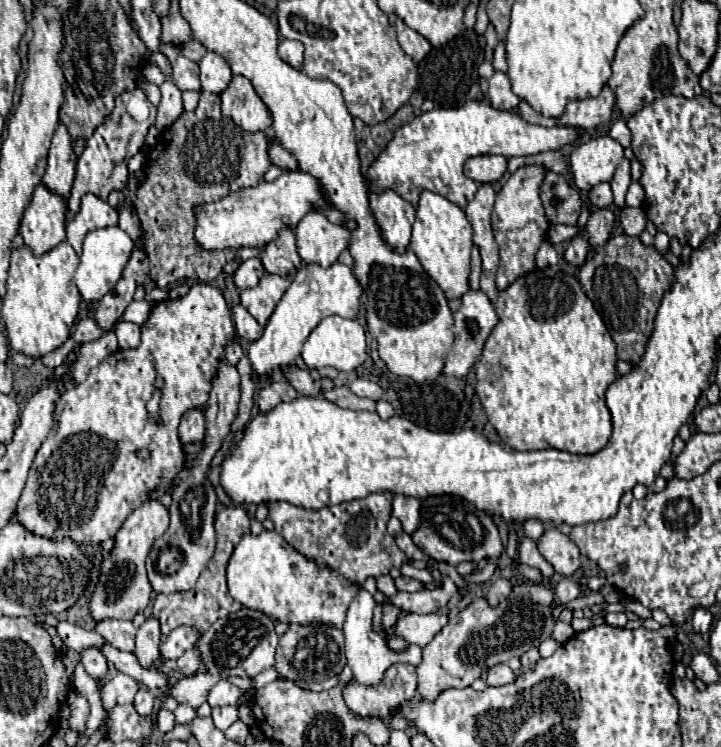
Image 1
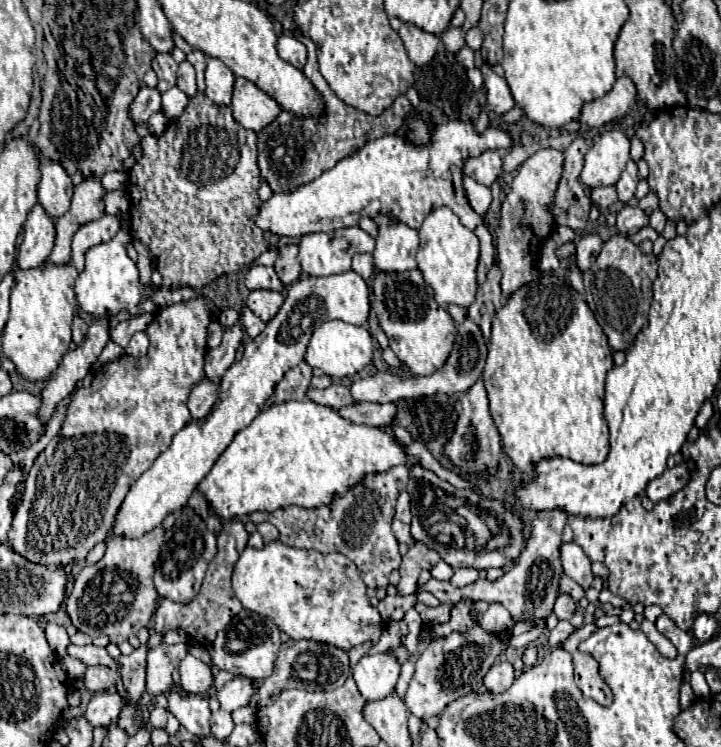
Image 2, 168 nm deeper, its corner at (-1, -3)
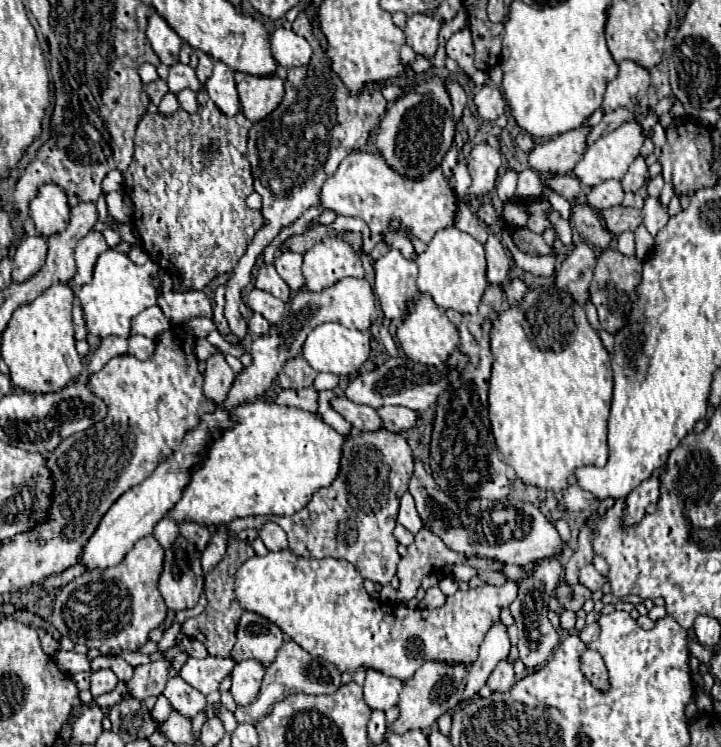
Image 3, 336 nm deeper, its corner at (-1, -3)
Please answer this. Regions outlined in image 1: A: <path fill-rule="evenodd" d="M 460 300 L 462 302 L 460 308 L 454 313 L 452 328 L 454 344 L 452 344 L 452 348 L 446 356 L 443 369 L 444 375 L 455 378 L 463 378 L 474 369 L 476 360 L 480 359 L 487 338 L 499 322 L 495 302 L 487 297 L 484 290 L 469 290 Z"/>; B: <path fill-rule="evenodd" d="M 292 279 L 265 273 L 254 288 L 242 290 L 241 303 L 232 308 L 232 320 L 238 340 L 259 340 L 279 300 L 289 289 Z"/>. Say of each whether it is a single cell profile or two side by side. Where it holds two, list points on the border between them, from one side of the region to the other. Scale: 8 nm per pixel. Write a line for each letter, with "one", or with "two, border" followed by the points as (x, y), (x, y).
A: one
B: two, border (240, 305), (251, 315), (263, 327)

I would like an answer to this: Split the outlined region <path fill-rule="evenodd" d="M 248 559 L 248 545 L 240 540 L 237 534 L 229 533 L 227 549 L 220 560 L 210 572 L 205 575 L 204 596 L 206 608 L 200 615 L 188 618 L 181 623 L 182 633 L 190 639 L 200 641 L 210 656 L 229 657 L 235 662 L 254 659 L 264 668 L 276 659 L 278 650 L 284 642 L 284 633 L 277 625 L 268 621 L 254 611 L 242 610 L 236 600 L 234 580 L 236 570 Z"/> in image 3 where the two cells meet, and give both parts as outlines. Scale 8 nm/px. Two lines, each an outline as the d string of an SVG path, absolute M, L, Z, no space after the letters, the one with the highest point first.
M229 533L227 540L227 549L220 560L210 572L205 575L204 596L206 599L206 608L200 615L188 618L181 623L182 633L190 639L200 641L207 649L210 656L229 657L230 650L236 643L236 629L240 616L243 613L242 606L236 600L234 591L234 580L236 570L248 559L248 545L240 540L237 534Z
M243 610L229 658L235 662L254 659L268 668L283 643L284 633L277 625L254 611Z

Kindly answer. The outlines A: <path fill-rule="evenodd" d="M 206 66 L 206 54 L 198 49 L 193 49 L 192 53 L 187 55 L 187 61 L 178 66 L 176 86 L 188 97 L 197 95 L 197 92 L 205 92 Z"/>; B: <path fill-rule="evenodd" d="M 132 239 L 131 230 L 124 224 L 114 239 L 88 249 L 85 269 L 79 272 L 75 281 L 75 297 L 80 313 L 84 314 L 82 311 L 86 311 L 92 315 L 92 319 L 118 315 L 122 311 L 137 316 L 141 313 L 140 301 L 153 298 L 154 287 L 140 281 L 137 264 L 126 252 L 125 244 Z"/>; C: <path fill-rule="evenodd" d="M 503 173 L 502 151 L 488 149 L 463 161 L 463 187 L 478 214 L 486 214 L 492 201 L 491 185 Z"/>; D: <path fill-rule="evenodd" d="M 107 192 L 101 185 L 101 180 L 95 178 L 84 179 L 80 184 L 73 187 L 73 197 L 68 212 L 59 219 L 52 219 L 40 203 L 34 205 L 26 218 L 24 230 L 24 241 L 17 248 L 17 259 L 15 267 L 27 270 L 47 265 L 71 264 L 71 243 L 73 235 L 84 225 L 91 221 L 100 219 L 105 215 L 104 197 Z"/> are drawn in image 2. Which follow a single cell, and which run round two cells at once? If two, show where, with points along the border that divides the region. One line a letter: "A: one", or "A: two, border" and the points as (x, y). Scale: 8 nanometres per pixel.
A: two, border (187, 61), (194, 69), (197, 91)
B: one
C: two, border (463, 174), (471, 176), (481, 185), (489, 188)
D: two, border (55, 220), (53, 224), (55, 231), (53, 246), (43, 265)

